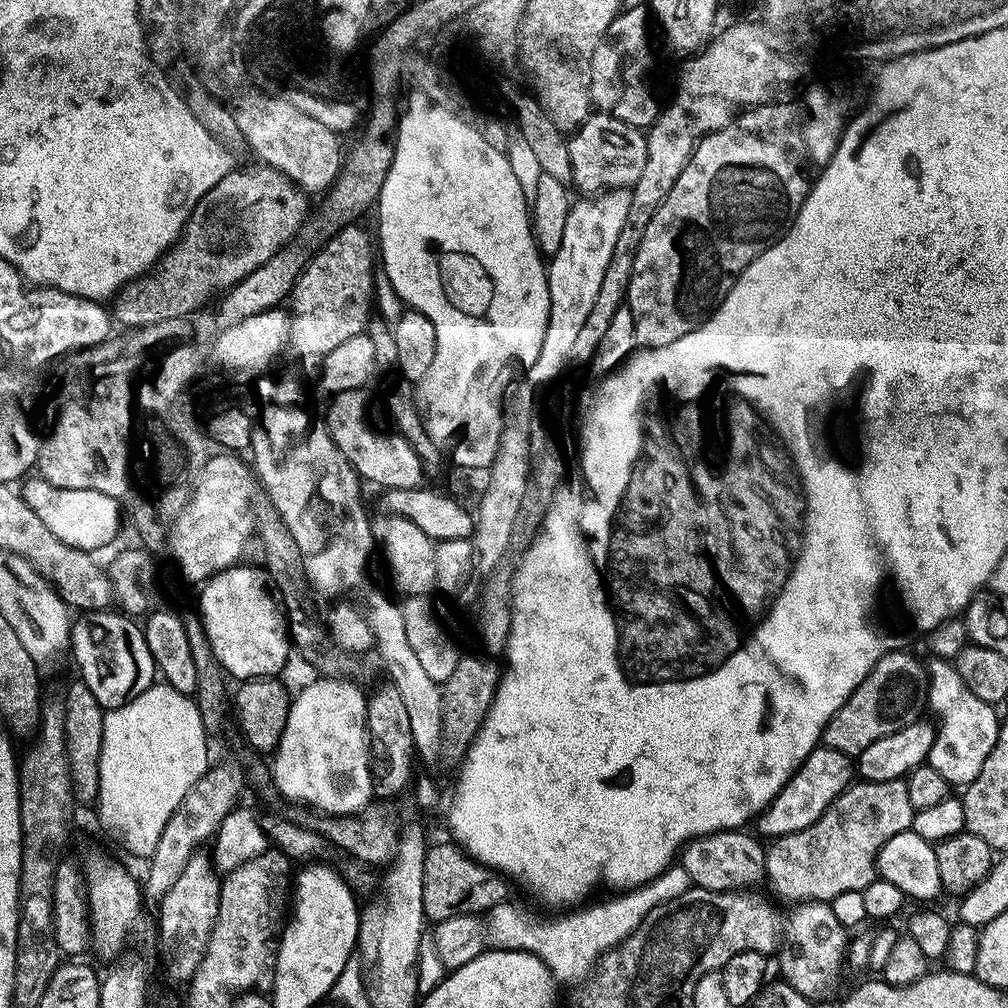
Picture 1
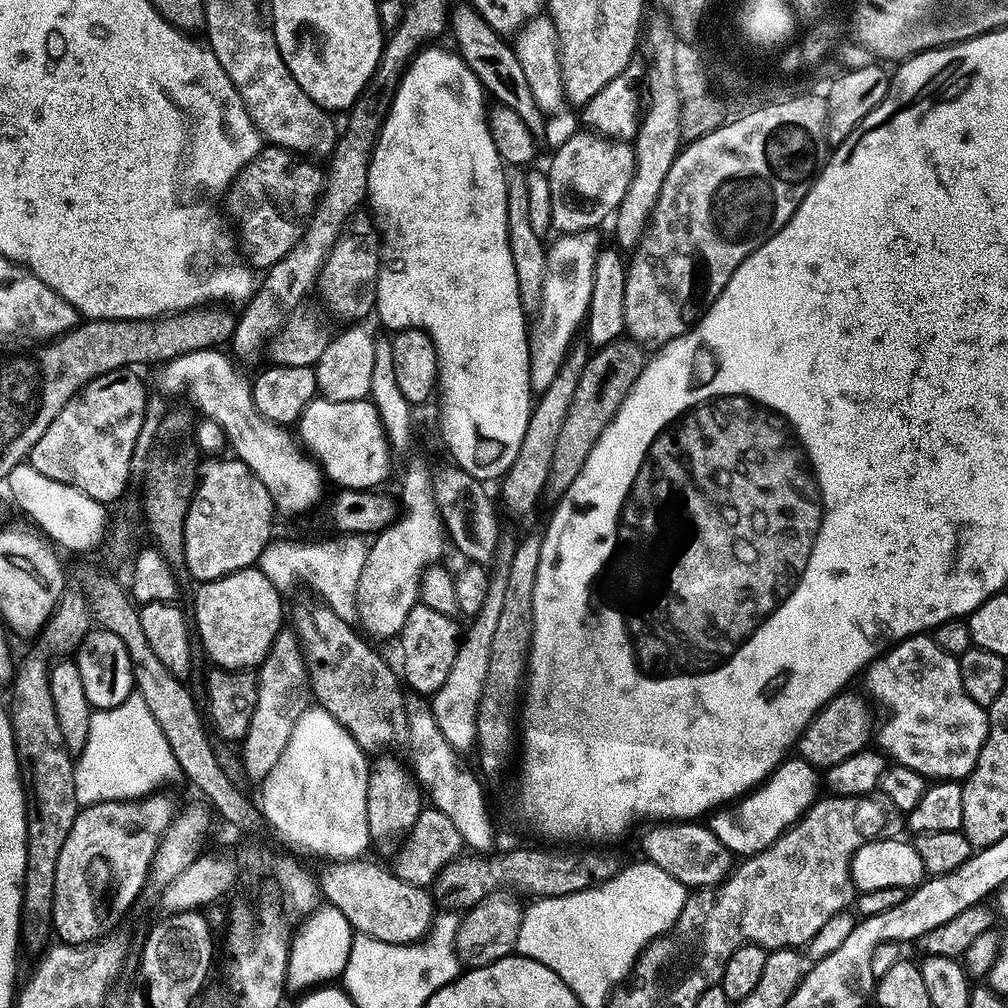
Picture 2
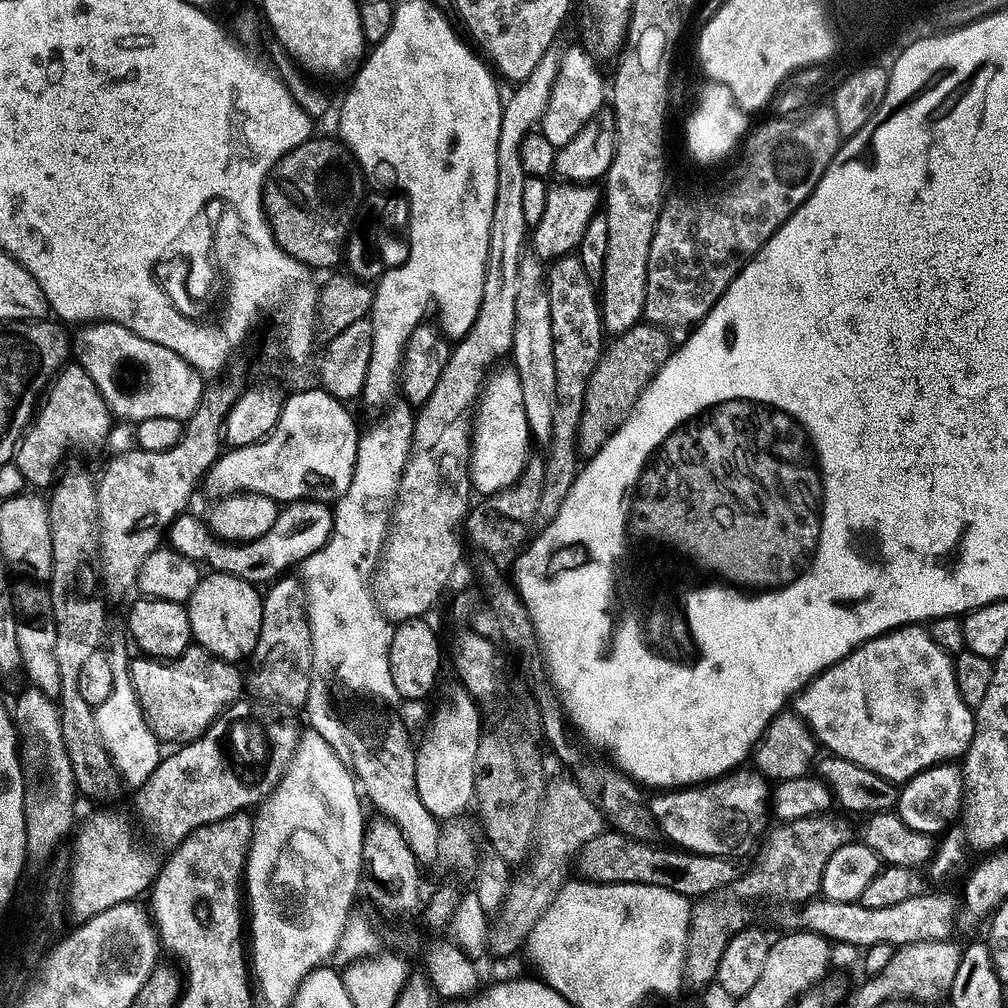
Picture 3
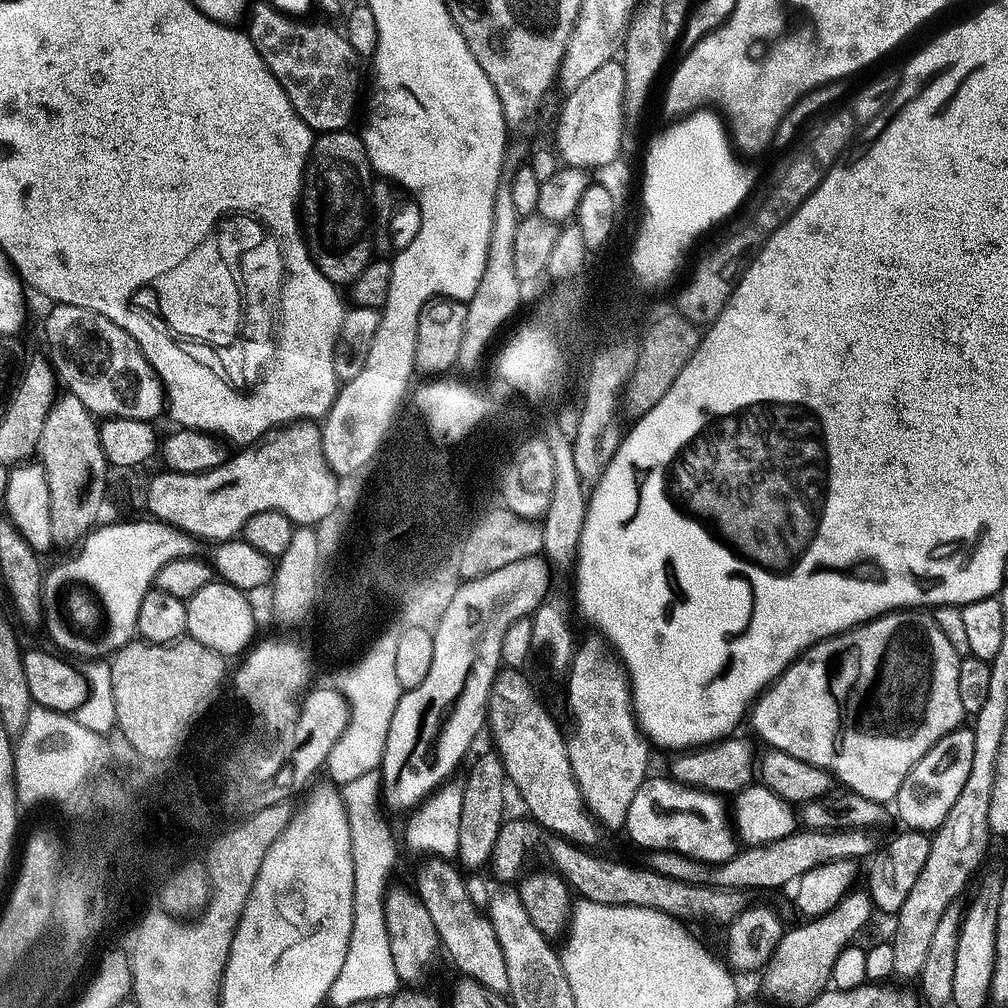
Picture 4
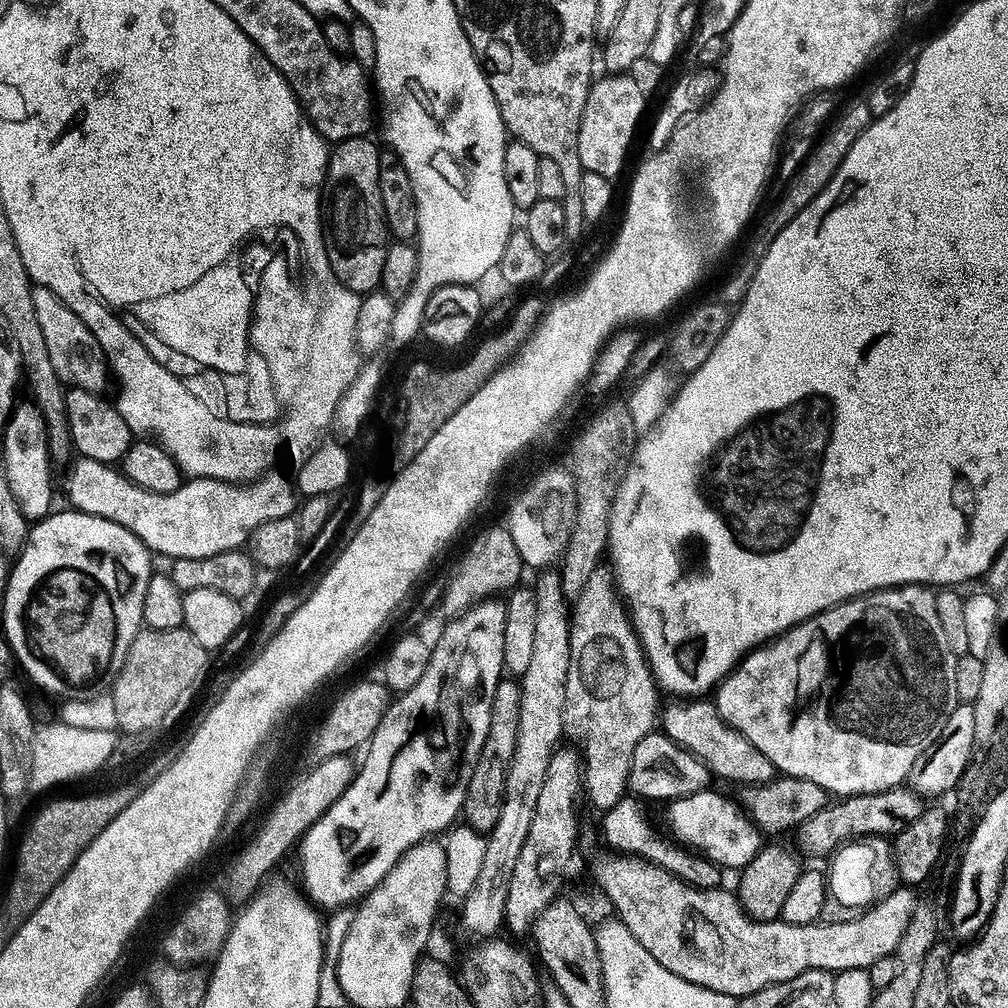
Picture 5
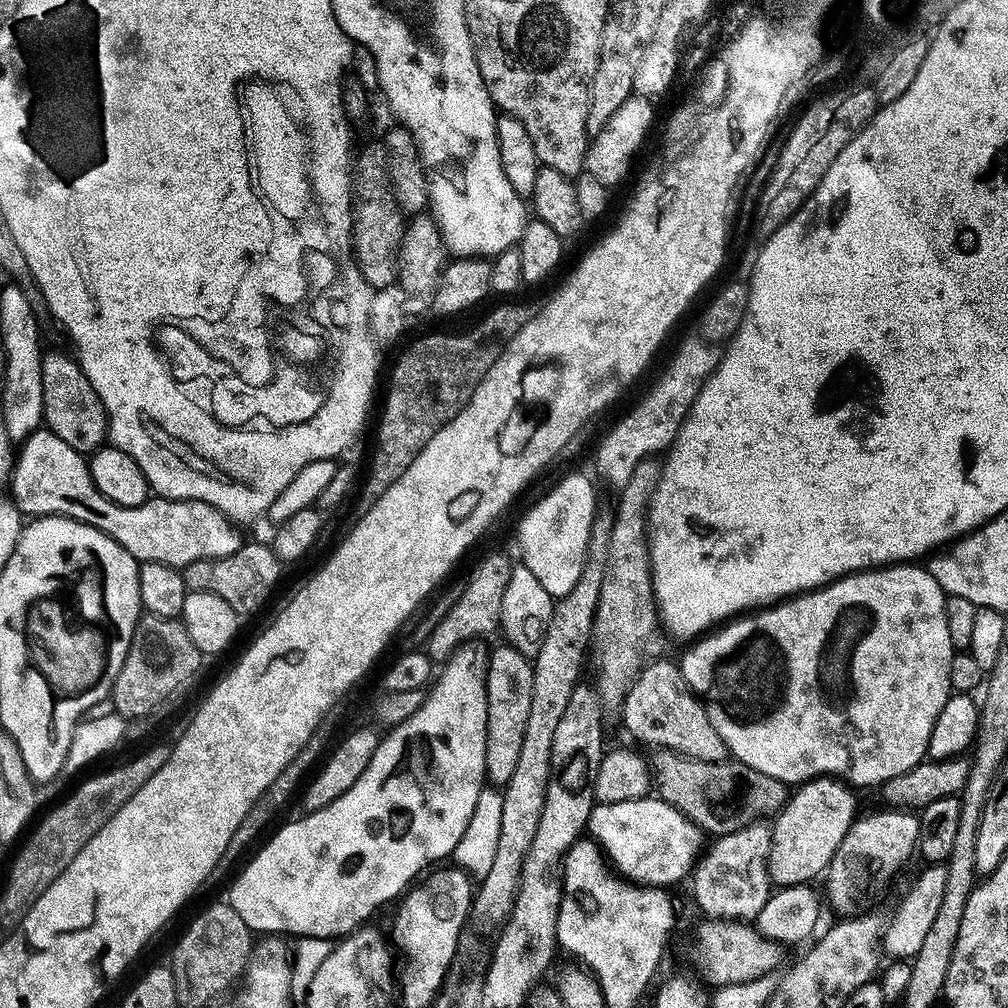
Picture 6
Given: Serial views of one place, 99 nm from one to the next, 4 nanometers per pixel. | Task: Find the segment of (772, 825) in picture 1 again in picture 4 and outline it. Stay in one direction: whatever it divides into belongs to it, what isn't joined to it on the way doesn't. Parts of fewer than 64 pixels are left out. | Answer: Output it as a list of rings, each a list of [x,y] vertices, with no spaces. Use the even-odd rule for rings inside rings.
[[[649,778],[638,790],[626,825],[626,833],[648,852],[674,852],[702,864],[728,864],[736,853],[736,840],[725,801],[701,788],[686,788],[671,779]]]

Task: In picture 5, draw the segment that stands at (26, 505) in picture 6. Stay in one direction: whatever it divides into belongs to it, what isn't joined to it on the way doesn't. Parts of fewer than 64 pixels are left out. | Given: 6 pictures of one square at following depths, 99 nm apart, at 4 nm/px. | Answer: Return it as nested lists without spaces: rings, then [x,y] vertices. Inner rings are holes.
[[[83,458],[77,461],[66,484],[71,507],[130,530],[130,534],[137,536],[149,552],[157,557],[169,556],[172,562],[186,558],[214,558],[223,552],[239,551],[262,525],[293,517],[300,506],[295,483],[279,472],[271,472],[250,485],[189,479],[174,494],[154,494],[130,482],[123,471],[111,464]]]

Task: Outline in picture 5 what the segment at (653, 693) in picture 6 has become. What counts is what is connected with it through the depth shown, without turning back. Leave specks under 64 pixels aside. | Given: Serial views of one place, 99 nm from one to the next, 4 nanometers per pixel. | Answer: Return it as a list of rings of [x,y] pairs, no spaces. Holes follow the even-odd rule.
[[[672,702],[668,709],[662,712],[662,732],[670,737],[678,746],[685,748],[687,752],[693,752],[698,759],[715,777],[724,780],[733,780],[739,786],[755,786],[757,784],[769,784],[777,779],[778,773],[774,762],[762,754],[748,739],[738,730],[734,730],[720,717],[712,702]]]

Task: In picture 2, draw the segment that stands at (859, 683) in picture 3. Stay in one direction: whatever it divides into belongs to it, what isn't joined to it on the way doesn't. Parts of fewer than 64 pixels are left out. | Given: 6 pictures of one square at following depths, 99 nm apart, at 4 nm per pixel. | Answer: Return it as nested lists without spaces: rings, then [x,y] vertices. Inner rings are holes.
[[[921,634],[895,645],[867,669],[865,678],[871,694],[869,697],[891,713],[887,724],[881,728],[879,725],[876,742],[887,757],[901,764],[900,767],[891,767],[884,773],[880,787],[881,793],[899,813],[912,812],[922,802],[930,787],[929,781],[926,782],[924,777],[936,782],[962,782],[972,776],[985,748],[986,738],[989,737],[989,711],[978,706],[966,694],[957,657],[946,654],[933,637]]]

